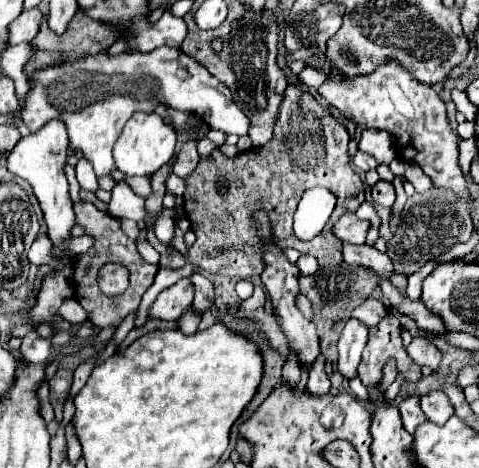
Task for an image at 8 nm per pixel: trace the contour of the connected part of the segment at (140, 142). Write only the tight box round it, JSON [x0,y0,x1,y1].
[114,112,176,176]

